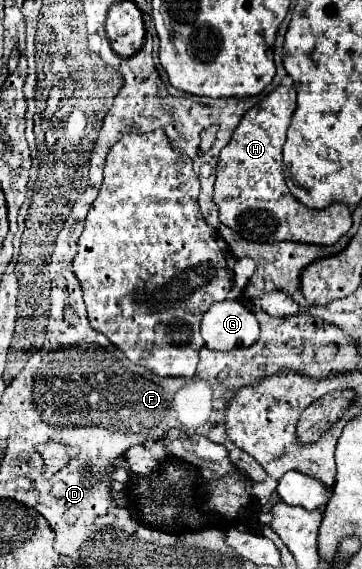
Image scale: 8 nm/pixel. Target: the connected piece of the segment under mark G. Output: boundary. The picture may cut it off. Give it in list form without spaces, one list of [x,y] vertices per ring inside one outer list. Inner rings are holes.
[[[226,299],[222,303],[214,303],[204,319],[202,319],[202,337],[208,349],[216,351],[232,351],[238,347],[250,347],[260,337],[260,325],[256,323],[256,315],[242,303],[234,299]]]

